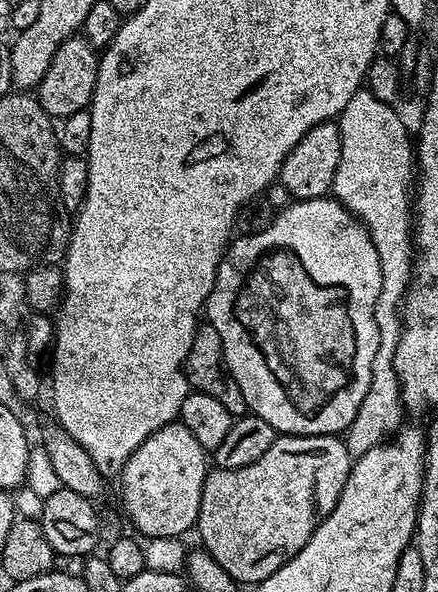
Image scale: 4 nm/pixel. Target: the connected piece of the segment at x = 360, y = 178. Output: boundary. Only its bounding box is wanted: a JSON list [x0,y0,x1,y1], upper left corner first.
[332,88,415,460]

